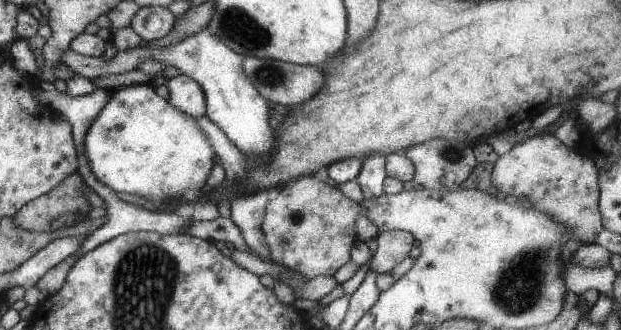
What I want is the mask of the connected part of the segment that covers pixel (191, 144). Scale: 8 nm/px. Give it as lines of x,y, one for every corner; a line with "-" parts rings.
137,83
112,90
111,98
87,128
83,148
89,168
101,184
107,185
115,192
137,194
157,202
199,194
206,189
211,170
215,166
215,150
211,148
207,136
201,132
195,117
177,110
159,96
149,83

